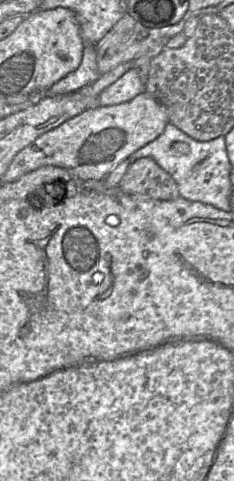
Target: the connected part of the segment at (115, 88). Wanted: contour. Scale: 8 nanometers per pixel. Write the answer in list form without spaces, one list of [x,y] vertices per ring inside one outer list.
[[[131,68],[100,93],[98,104],[116,105],[132,100],[146,91],[146,85],[140,80],[136,69]]]

